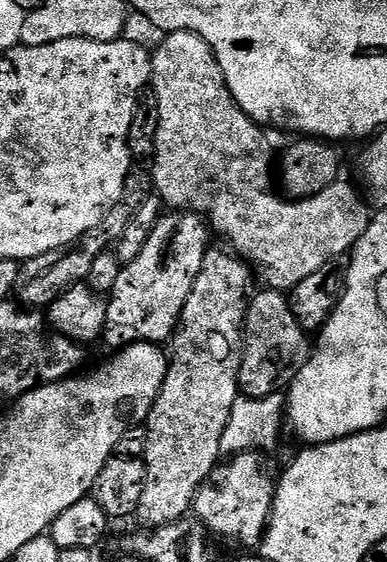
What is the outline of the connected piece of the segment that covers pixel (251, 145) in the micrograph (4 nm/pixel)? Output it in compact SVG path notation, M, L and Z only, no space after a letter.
M170 32L162 40L165 41L158 46L157 52L155 48L151 56L153 62L151 90L159 102L159 134L155 134L155 150L151 157L151 163L153 163L153 184L157 187L158 193L156 192L156 195L162 205L169 210L195 212L204 216L211 225L212 231L216 235L218 232L230 244L226 245L252 269L256 279L260 283L262 280L265 283L262 285L269 290L292 290L299 282L303 282L303 278L315 274L315 270L319 270L325 264L340 261L342 259L341 255L344 257L346 254L352 253L353 247L359 242L359 238L363 238L371 219L371 208L366 203L362 193L356 187L353 189L351 185L345 184L346 182L338 182L327 186L327 190L309 196L305 200L282 198L280 195L277 197L275 193L268 192L265 189L265 179L269 176L269 160L265 157L265 136L261 133L264 132L262 125L255 123L247 114L243 114L241 107L233 101L233 95L223 78L223 70L219 66L217 56L213 53L212 46L197 32Z

